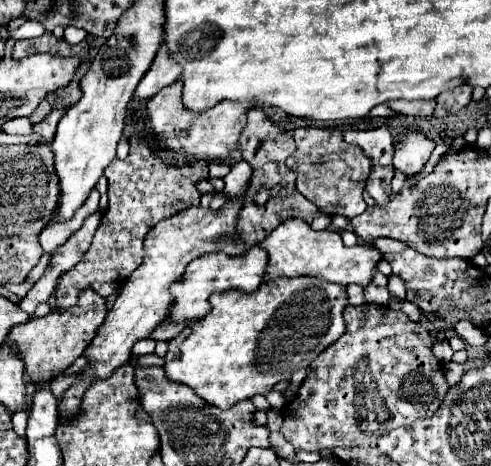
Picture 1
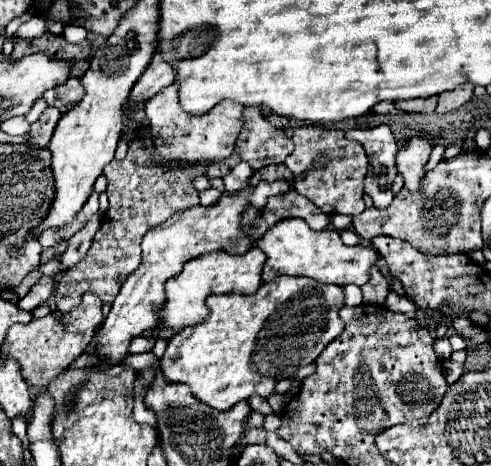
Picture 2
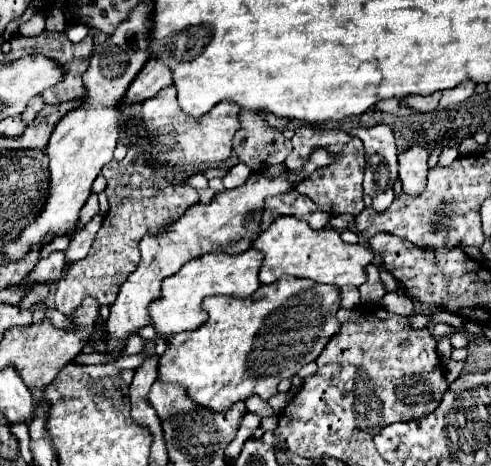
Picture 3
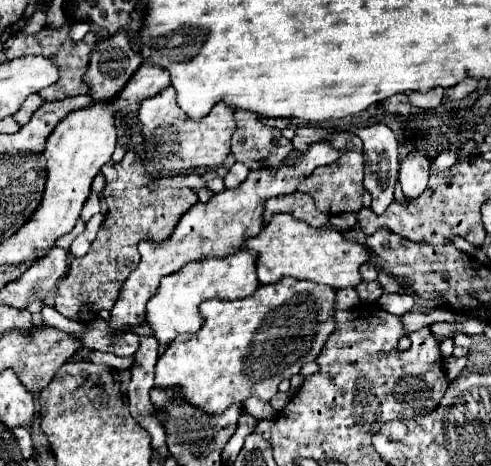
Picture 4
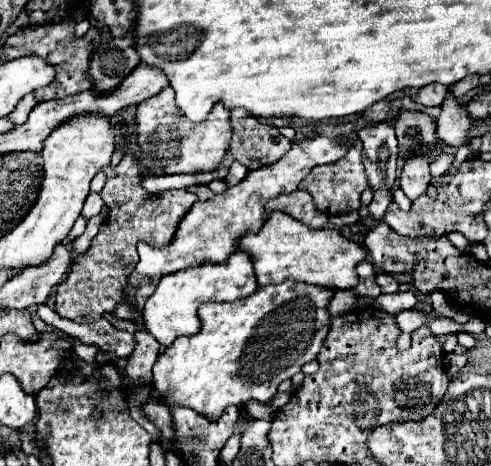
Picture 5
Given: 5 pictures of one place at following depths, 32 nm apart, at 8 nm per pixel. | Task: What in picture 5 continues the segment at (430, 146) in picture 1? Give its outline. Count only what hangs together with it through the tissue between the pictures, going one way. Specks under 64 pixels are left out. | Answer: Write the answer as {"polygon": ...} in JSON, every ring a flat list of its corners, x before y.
{"polygon":[[414,156,414,158,408,158,402,166,402,174,400,174,400,188,402,192,410,198,410,200,416,200,418,196,422,196,430,184,430,164,420,158,420,156]]}

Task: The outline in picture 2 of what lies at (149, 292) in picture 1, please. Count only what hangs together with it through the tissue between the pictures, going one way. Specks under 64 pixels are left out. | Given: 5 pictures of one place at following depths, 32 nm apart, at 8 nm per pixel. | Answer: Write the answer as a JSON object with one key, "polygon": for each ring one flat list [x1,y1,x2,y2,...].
{"polygon":[[260,180,256,186,248,184,246,188,238,192,224,192,216,204,212,206,192,206,184,212,174,214,154,230,150,230,144,240,142,240,142,262,140,266,128,276,128,280,122,284,120,294,116,296,110,314,98,328,94,340,92,340,92,350,98,354,106,364,118,364,126,354,130,340,134,336,142,336,144,330,156,328,156,318,154,308,160,306,166,296,164,296,164,280,170,280,176,276,184,264,192,258,198,258,206,252,214,250,224,250,228,254,244,254,252,246,252,236,242,228,242,214,246,208,264,208,268,196,284,194,290,188,290,180,276,180,276,182,266,182]]}

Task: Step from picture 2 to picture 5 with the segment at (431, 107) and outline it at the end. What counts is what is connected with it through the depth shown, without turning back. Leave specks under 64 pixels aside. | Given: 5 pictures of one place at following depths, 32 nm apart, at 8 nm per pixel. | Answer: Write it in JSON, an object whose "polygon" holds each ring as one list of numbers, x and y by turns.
{"polygon":[[428,84,428,88,420,88,416,96,412,96,414,102,422,104,422,106,440,106,444,96,446,96,446,90,442,84]]}

